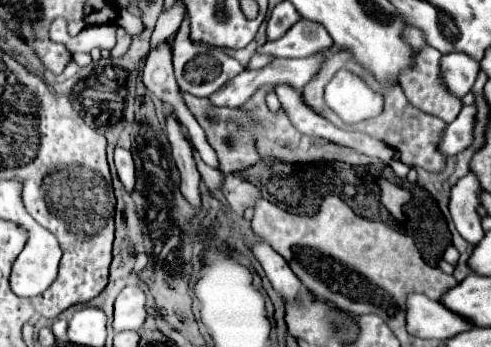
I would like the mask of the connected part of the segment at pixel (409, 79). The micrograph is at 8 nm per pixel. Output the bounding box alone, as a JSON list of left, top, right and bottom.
[401,47,463,123]

